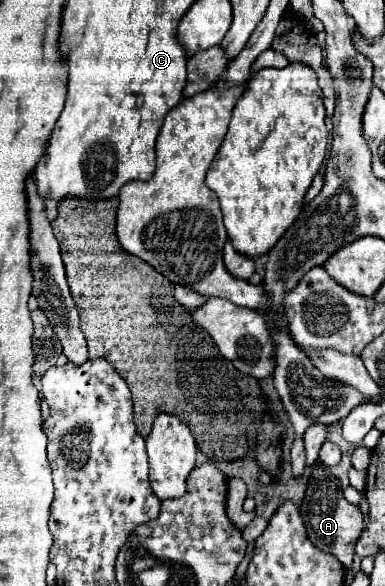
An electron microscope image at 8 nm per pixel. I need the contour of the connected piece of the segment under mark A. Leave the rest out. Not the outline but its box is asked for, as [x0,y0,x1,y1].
[301,469,365,569]

